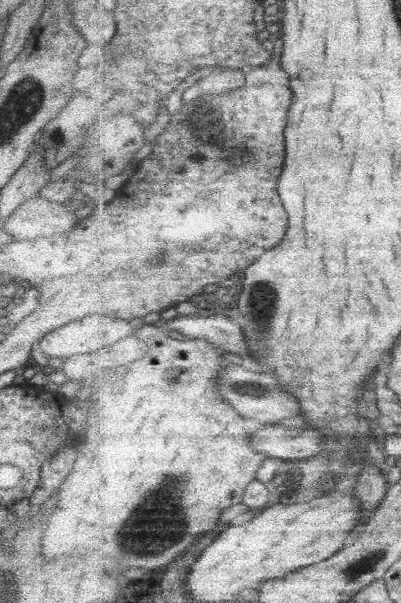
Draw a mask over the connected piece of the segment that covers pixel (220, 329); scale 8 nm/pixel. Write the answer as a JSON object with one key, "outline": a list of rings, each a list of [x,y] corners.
{"outline":[[[177,315],[164,321],[160,326],[166,333],[176,331],[184,337],[205,339],[231,353],[248,355],[248,351],[251,351],[244,341],[244,332],[234,323],[233,315],[211,315],[210,317]]]}

